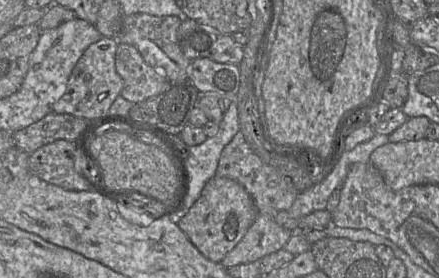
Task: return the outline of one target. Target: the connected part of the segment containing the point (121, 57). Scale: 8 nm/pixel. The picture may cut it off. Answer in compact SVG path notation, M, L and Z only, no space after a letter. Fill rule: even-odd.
M119 42L115 67L123 81L120 96L131 103L155 97L167 87L167 78L148 65L140 52L130 44Z

